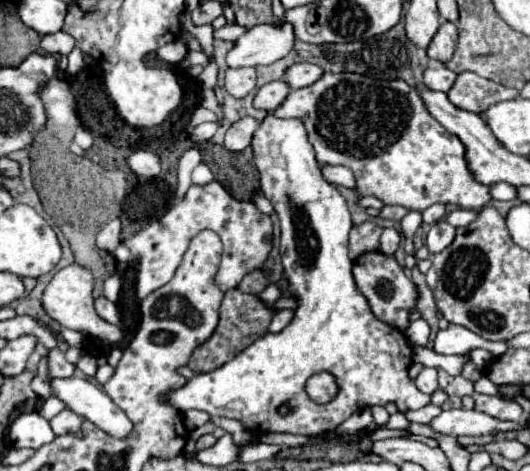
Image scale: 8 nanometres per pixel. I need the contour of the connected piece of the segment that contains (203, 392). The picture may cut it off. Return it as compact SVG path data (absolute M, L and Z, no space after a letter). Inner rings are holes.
M268 112L266 118L254 132L252 140L254 162L260 172L260 186L264 196L272 202L280 218L280 254L284 272L290 284L292 294L298 300L292 322L278 334L264 334L238 356L234 356L224 366L202 372L190 378L182 388L168 390L160 400L174 406L180 412L190 408L204 410L210 416L226 416L240 420L250 432L290 432L290 434L322 434L334 430L350 414L366 406L386 406L394 402L400 412L418 410L430 402L428 394L422 394L414 382L408 378L408 368L412 364L412 346L408 344L404 332L394 330L386 322L380 322L362 292L358 290L352 276L352 260L348 258L348 232L352 228L350 212L346 200L336 190L334 184L322 178L322 164L316 160L314 146L306 138L306 128L298 118L276 118L274 112ZM314 372L330 372L336 378L338 394L328 404L318 404L308 398L304 386ZM286 406L288 412L282 414L280 408Z

